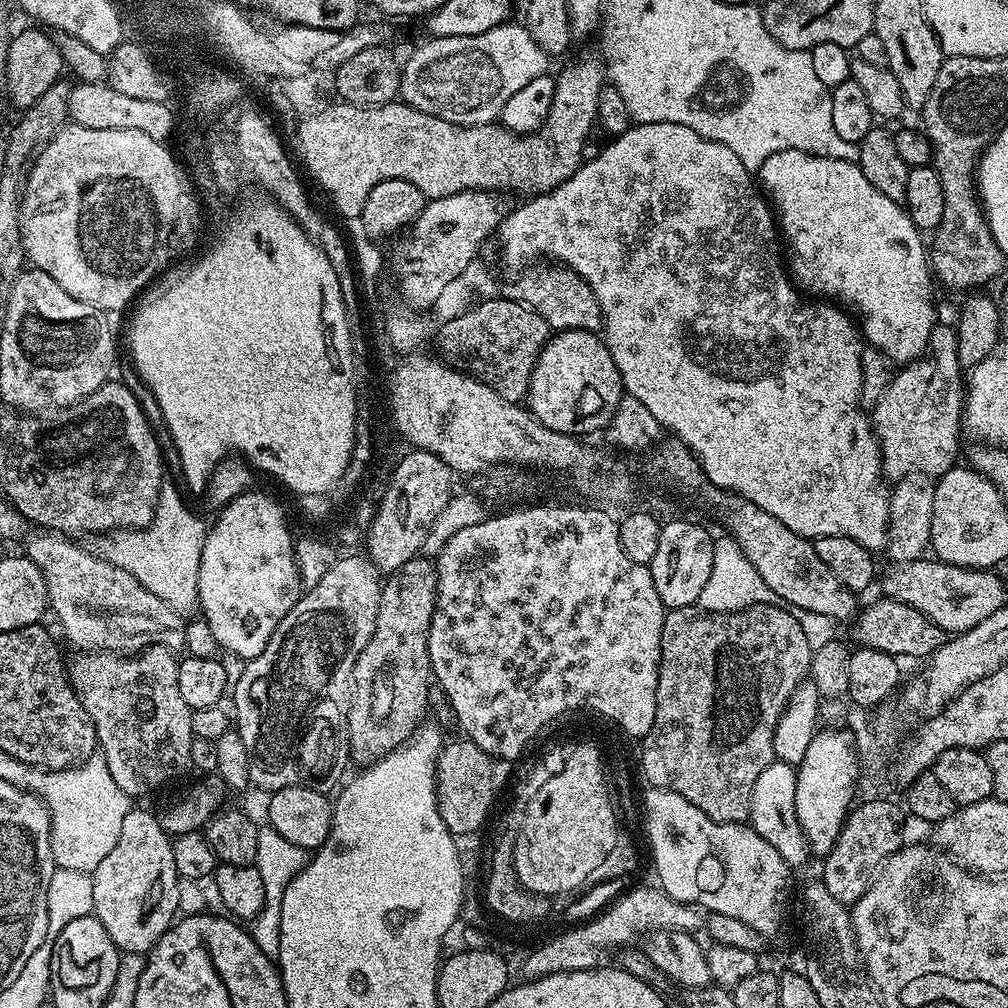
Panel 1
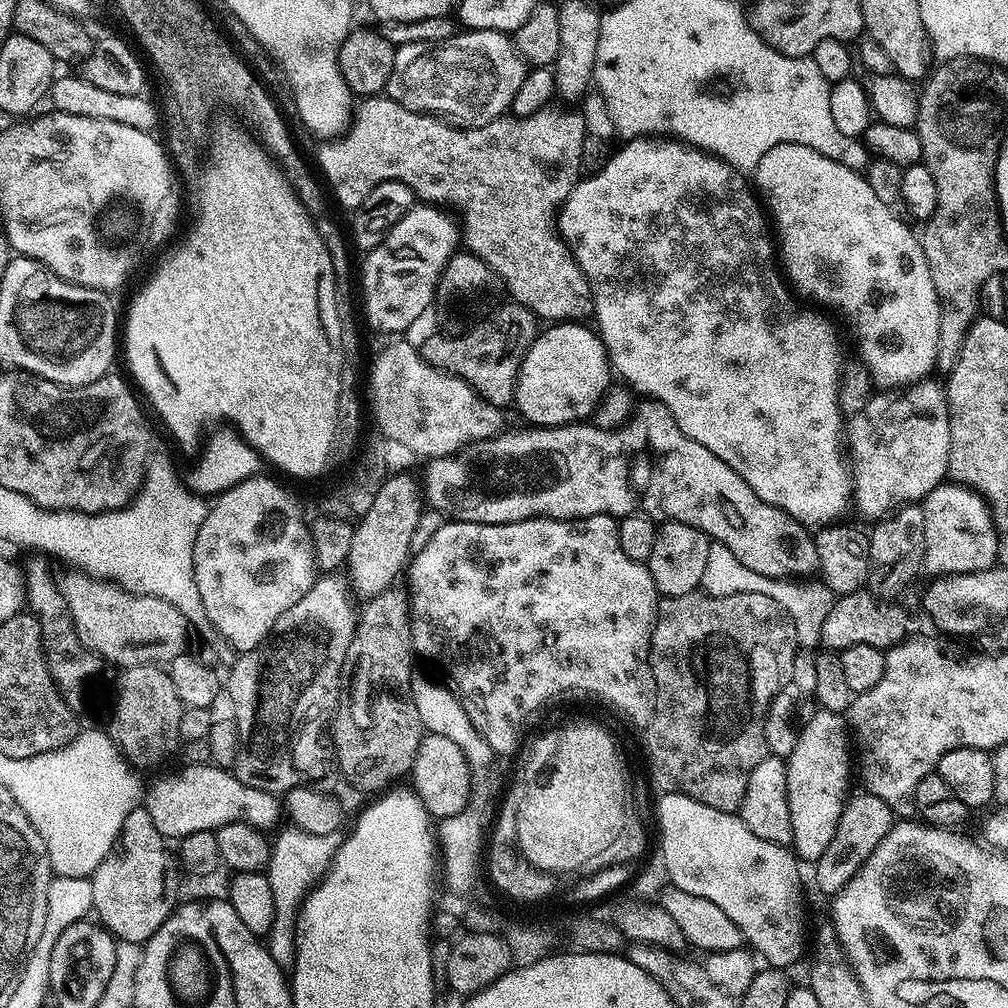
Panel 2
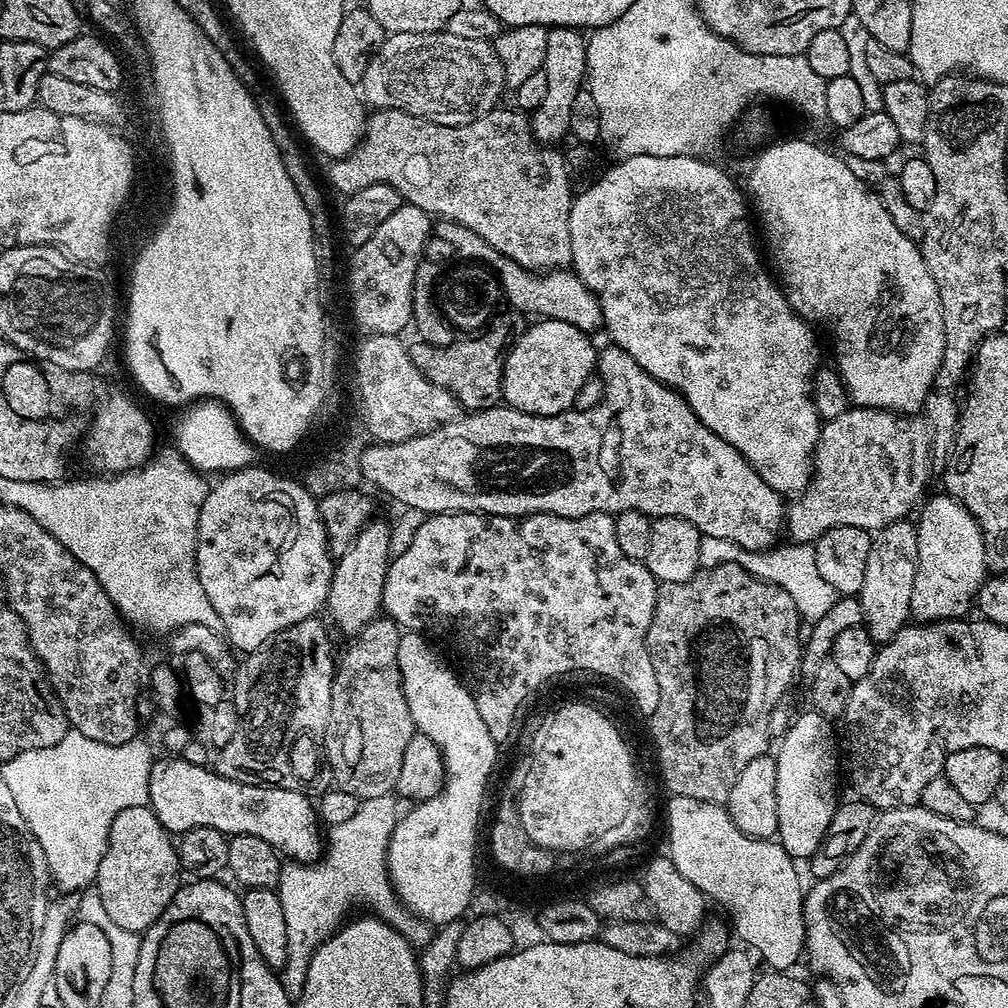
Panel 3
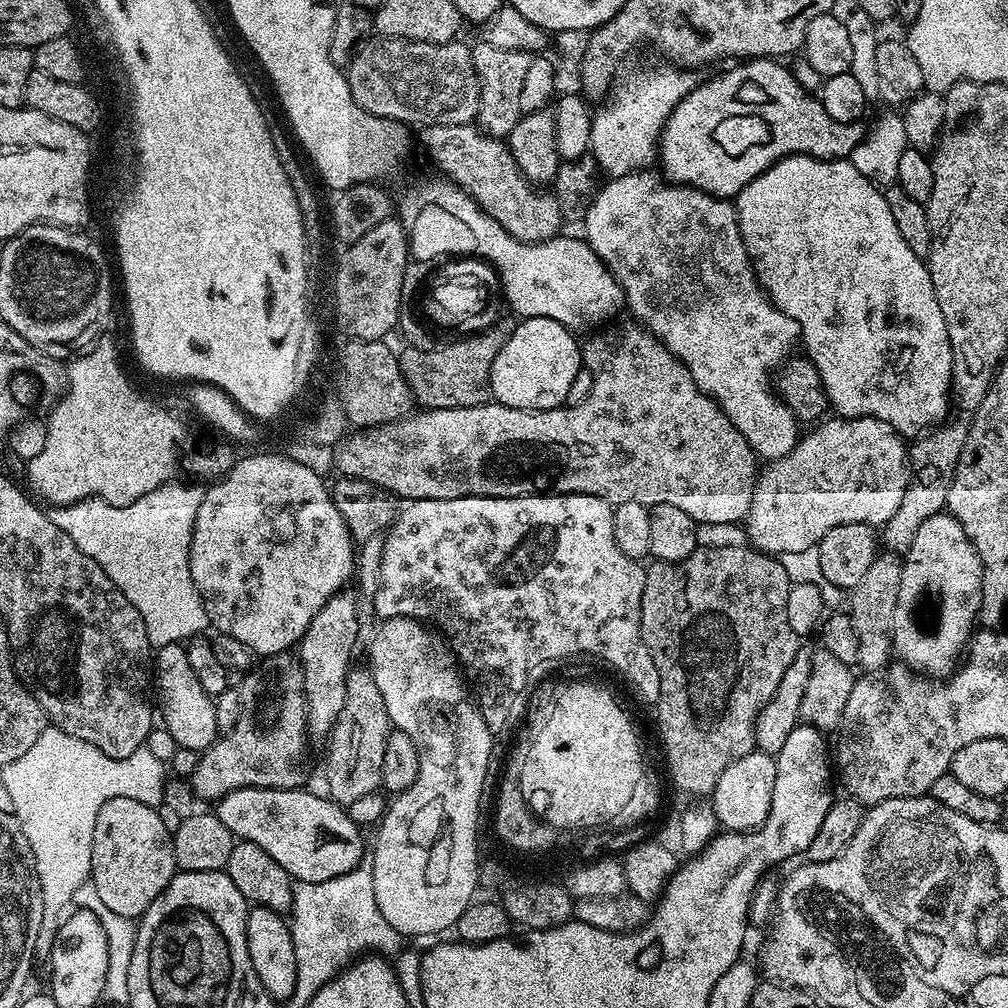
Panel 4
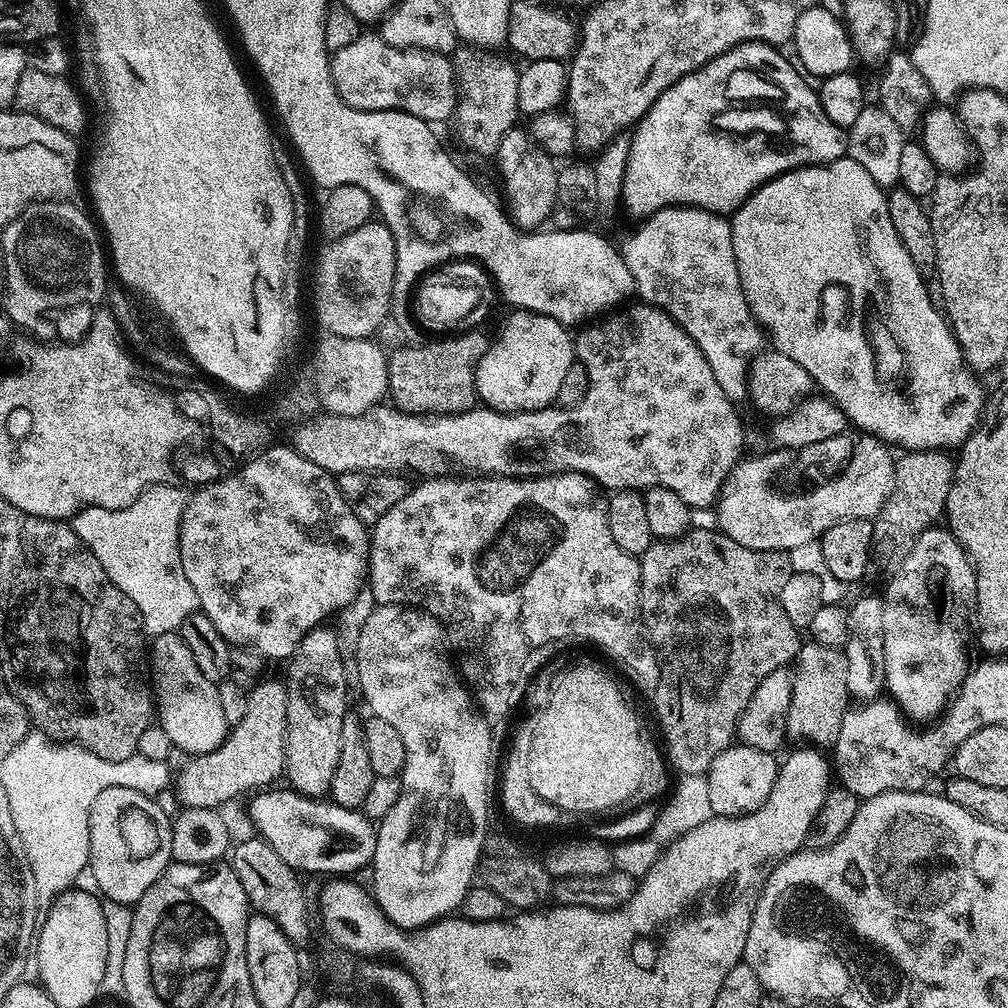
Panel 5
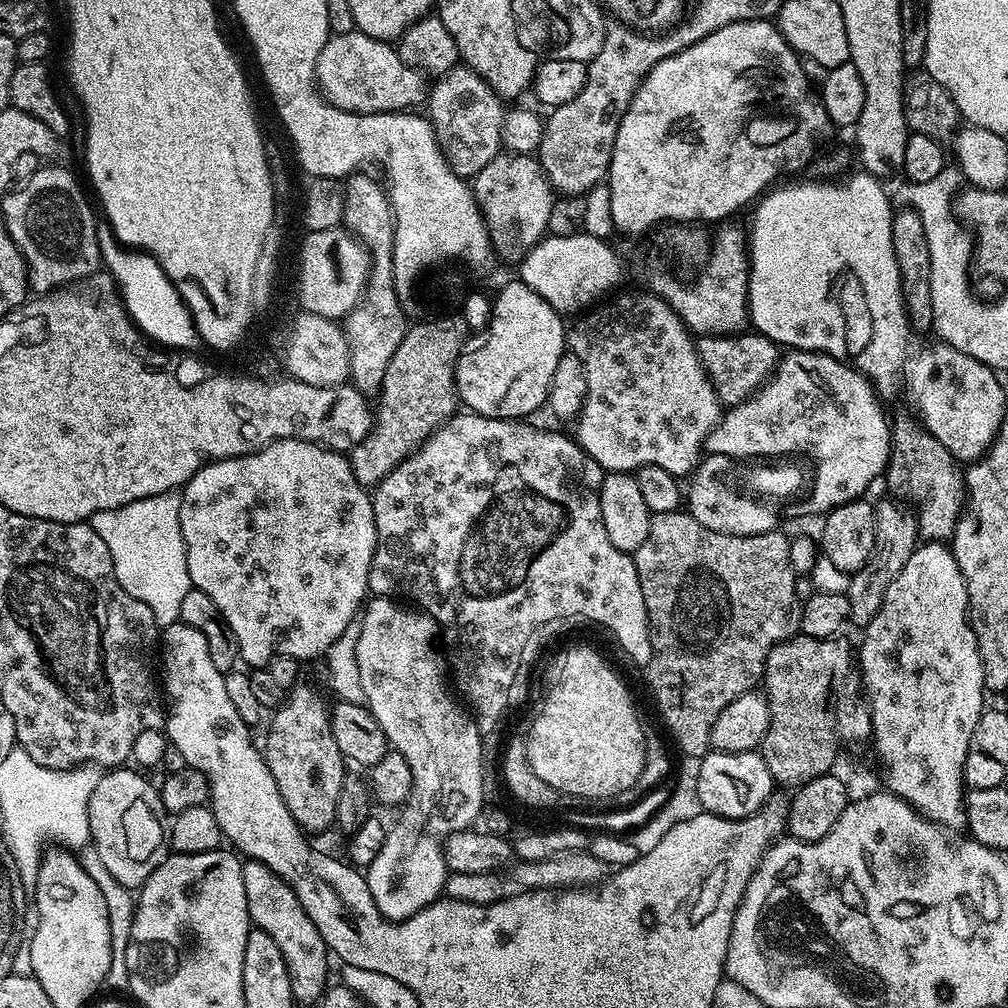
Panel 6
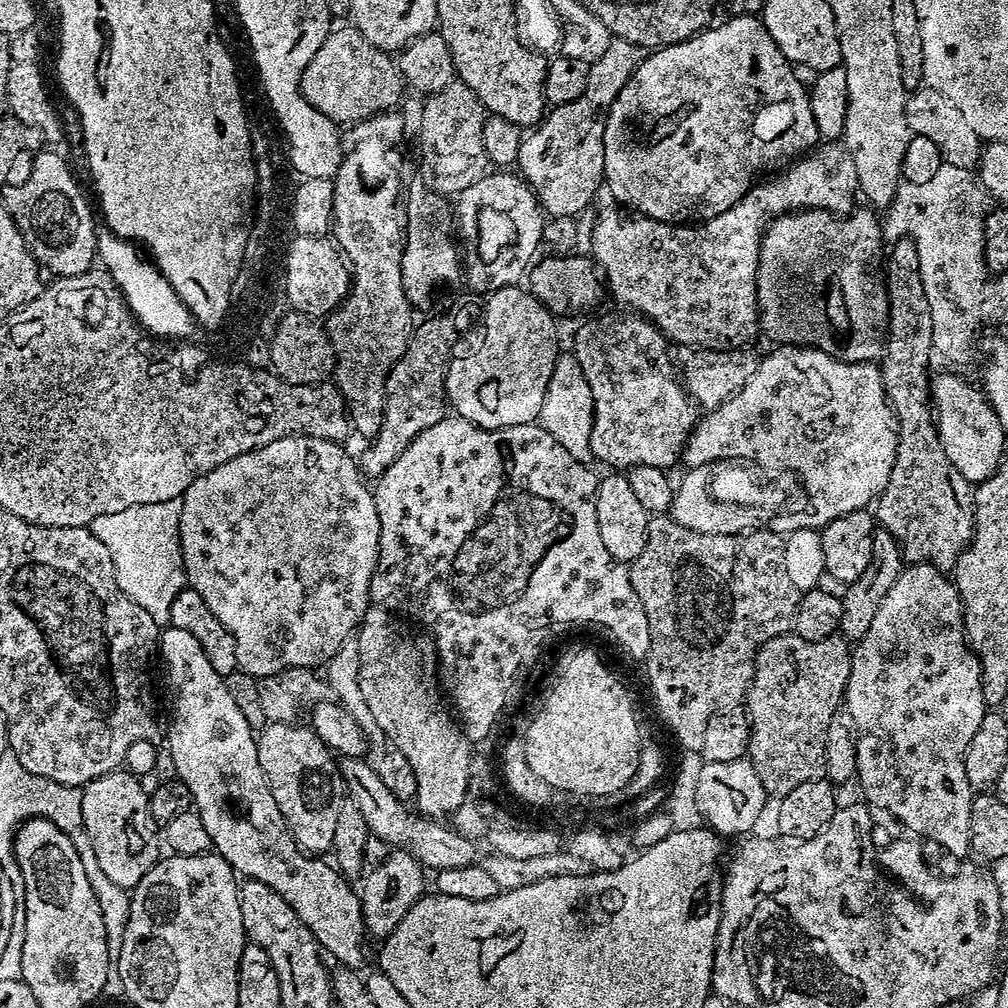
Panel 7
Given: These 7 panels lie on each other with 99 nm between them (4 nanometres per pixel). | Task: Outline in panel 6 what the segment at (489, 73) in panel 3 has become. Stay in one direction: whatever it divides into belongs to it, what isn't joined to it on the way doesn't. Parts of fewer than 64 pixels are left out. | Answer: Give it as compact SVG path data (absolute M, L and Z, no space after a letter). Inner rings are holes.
M359 30L350 34L338 34L337 36L329 35L328 41L322 46L322 54L318 54L318 62L316 63L316 82L321 92L324 94L324 99L336 108L341 108L344 112L357 112L359 116L373 116L379 112L403 112L405 110L415 109L415 104L423 105L426 100L426 83L425 77L417 72L406 62L402 62L402 58L396 53L395 47L387 40L375 40L370 38L365 32Z

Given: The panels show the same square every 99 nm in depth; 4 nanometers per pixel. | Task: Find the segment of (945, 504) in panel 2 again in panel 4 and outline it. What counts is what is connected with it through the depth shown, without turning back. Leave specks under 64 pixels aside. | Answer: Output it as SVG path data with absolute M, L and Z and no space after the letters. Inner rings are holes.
M947 511L926 518L918 526L914 542L902 556L898 602L892 619L895 655L912 671L929 678L947 678L956 671L978 624L983 573L966 530Z

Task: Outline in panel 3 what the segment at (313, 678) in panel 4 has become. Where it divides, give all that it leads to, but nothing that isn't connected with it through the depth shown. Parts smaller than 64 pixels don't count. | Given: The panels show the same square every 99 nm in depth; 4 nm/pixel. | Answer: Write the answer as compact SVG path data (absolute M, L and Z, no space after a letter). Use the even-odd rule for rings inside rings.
M373 518L360 531L358 538L354 538L354 546L350 546L350 550L346 550L346 554L342 554L335 561L326 613L328 612L329 616L327 619L336 623L338 631L355 634L369 621L377 619L382 608L382 590L392 551L392 529L389 521Z

